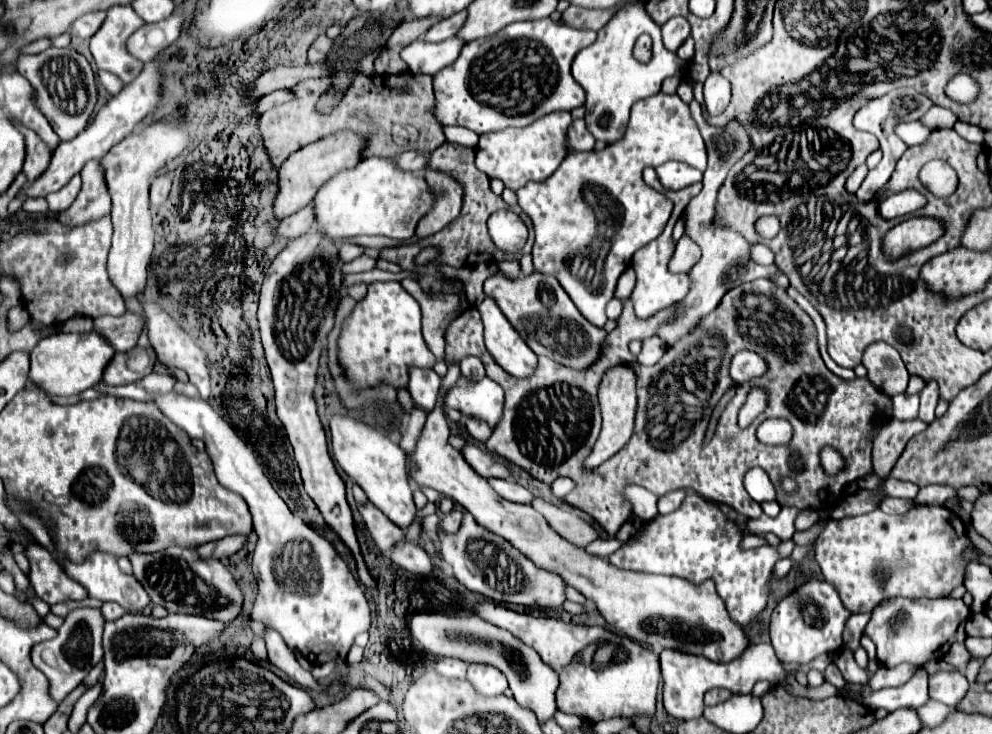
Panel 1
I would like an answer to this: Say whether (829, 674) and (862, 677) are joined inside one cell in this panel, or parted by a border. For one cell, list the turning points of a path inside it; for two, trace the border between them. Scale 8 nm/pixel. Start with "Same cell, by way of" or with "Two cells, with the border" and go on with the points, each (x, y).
Two cells, with the border (833, 661), (837, 665), (837, 668), (841, 671), (841, 674), (843, 674), (843, 678), (845, 678), (845, 682), (847, 683)

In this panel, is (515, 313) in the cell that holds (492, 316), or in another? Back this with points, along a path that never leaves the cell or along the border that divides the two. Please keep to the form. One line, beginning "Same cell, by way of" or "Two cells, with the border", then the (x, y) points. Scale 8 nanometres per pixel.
Two cells, with the border (486, 297), (491, 297), (497, 303), (499, 310), (503, 312), (505, 318), (509, 320), (513, 328), (527, 343), (527, 346), (538, 357)

